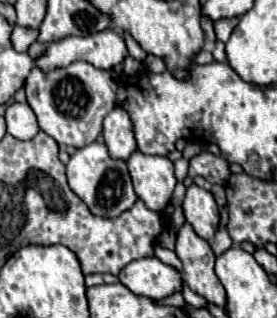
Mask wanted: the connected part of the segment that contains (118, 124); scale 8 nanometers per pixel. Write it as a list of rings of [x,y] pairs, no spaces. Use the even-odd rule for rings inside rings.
[[[114,107],[104,117],[104,143],[112,159],[128,159],[136,151],[134,127],[122,107]]]

